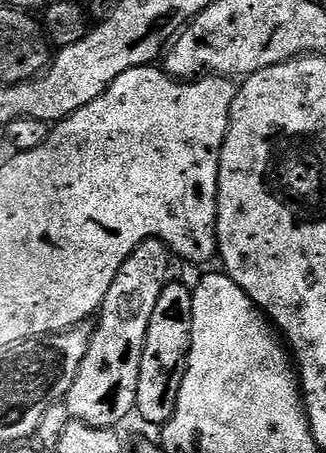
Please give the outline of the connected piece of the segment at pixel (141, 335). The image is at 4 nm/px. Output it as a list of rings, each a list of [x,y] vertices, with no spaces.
[[[146,240],[141,242],[141,246],[137,246],[137,250],[133,250],[133,254],[129,254],[129,258],[125,258],[121,270],[117,270],[117,278],[113,278],[113,286],[109,286],[109,294],[105,294],[102,309],[98,313],[99,325],[94,325],[89,350],[85,350],[85,358],[81,358],[77,378],[73,378],[73,386],[69,386],[69,394],[65,398],[67,412],[72,420],[80,420],[94,428],[118,429],[119,423],[135,412],[137,378],[141,374],[145,334],[149,334],[149,318],[157,306],[157,298],[161,298],[163,285],[168,283],[170,259],[172,260],[169,250],[160,240]]]

